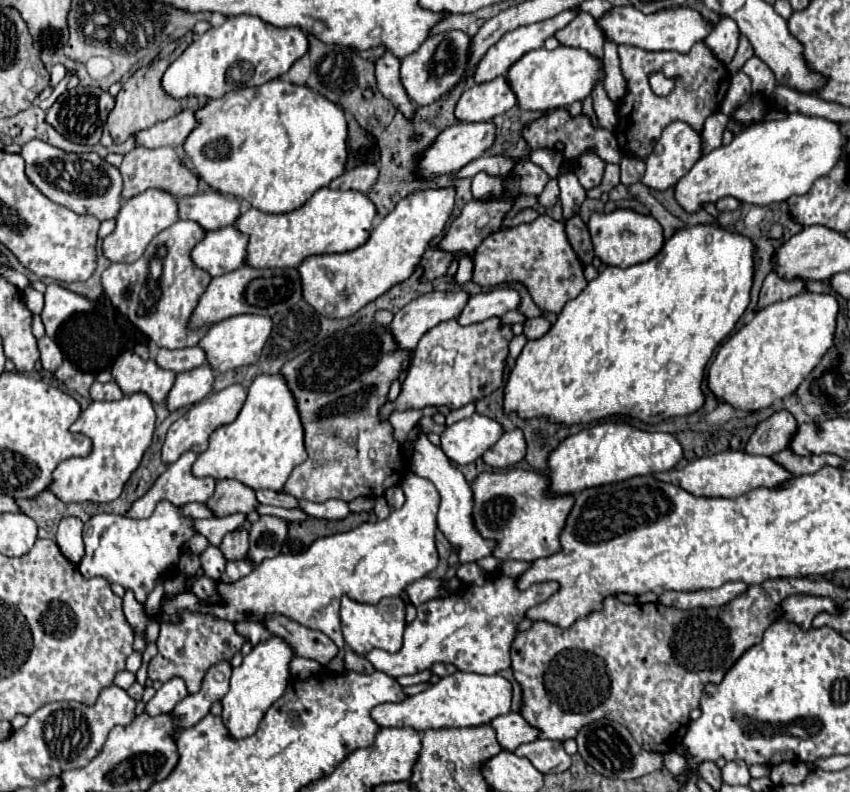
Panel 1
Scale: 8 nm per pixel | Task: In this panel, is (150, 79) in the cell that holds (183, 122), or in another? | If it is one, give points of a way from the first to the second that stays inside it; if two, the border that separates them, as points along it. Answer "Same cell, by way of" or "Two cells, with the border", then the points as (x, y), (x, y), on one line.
Two cells, with the border (134, 137), (136, 133), (150, 129), (150, 127), (166, 121), (170, 117), (174, 117), (174, 115), (181, 113), (185, 109)

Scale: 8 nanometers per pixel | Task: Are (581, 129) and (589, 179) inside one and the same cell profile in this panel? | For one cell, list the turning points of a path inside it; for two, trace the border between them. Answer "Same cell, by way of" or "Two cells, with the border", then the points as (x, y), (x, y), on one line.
Two cells, with the border (571, 164), (584, 151), (593, 149), (598, 154), (598, 157), (601, 157), (608, 165)

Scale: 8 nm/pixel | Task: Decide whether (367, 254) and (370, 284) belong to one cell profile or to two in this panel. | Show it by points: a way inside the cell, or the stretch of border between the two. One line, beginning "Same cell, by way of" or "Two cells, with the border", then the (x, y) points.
Same cell, by way of (365, 269)

